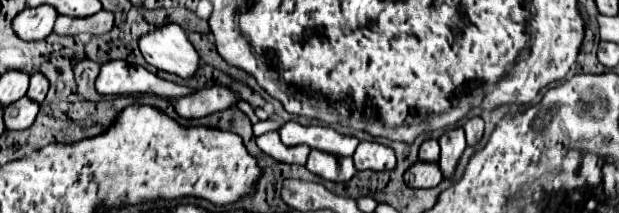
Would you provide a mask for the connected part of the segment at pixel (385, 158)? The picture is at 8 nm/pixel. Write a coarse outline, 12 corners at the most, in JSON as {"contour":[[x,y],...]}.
{"contour":[[362,140],[356,170],[392,170],[390,146]]}

